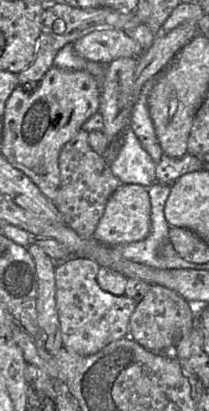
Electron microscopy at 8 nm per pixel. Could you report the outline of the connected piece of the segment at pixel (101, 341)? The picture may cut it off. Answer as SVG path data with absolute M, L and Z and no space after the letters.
M77 256L55 268L62 344L69 352L81 356L95 354L111 342L129 336L130 317L137 305L125 295L116 296L102 290L97 282L99 268L97 262Z

